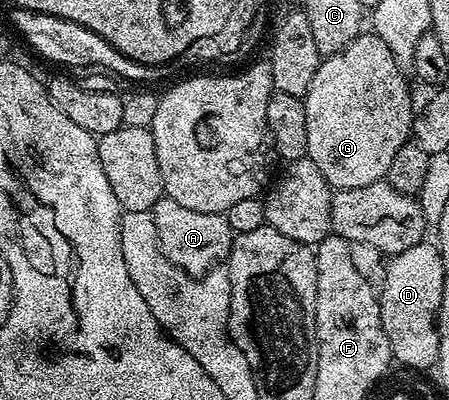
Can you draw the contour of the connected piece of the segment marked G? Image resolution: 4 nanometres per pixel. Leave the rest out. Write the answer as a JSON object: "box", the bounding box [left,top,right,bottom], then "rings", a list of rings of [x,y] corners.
{"box":[305,32,413,190],"rings":[[[360,32],[343,50],[324,57],[305,95],[305,124],[309,132],[307,157],[317,164],[321,175],[335,190],[351,190],[386,179],[397,148],[413,134],[412,87],[407,87],[389,44],[380,34]]]}

